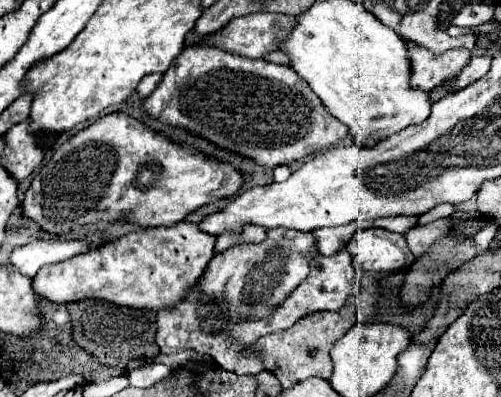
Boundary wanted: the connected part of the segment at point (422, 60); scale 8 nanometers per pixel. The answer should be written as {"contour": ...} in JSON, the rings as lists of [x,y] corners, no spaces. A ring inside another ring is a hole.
{"contour":[[[409,42],[407,46],[409,46],[409,56],[411,56],[411,66],[413,66],[411,86],[427,90],[427,92],[431,92],[441,82],[461,72],[471,58],[471,54],[465,48],[449,50],[443,56],[435,56],[419,44]]]}

